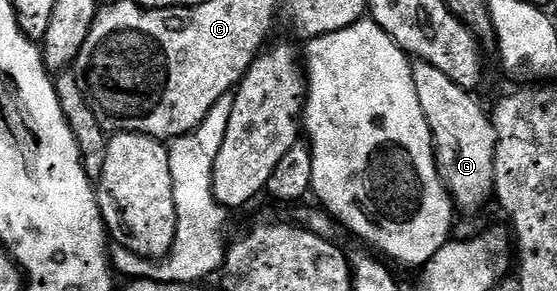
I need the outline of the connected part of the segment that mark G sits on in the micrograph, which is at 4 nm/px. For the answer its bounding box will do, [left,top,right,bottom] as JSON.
[412,61,497,211]

